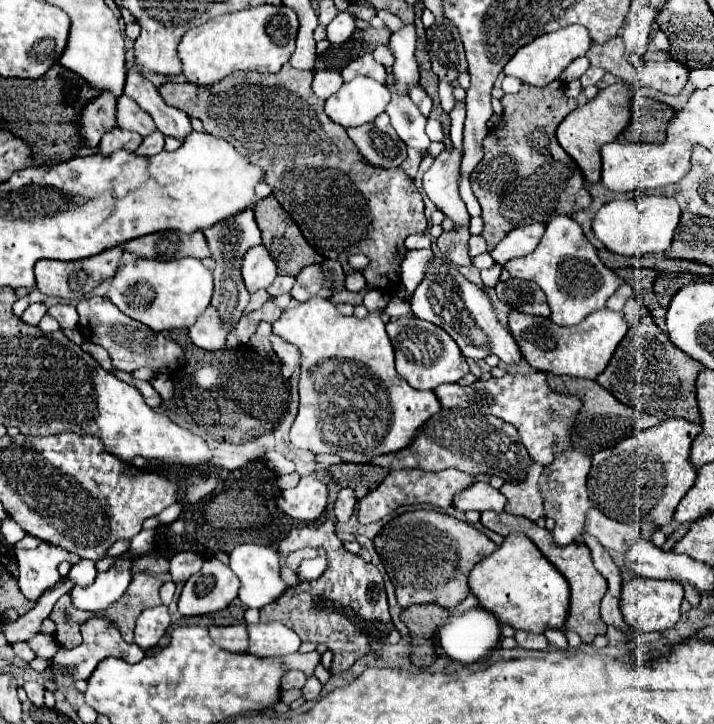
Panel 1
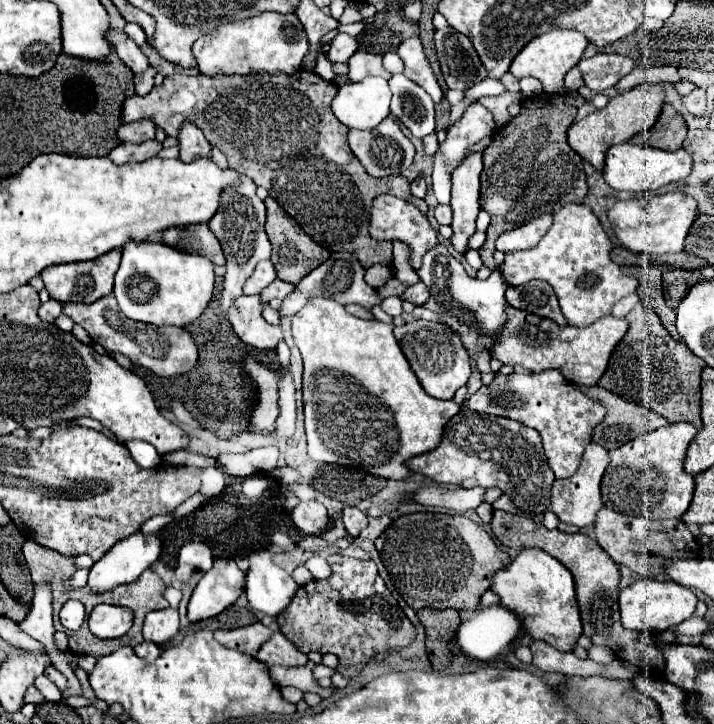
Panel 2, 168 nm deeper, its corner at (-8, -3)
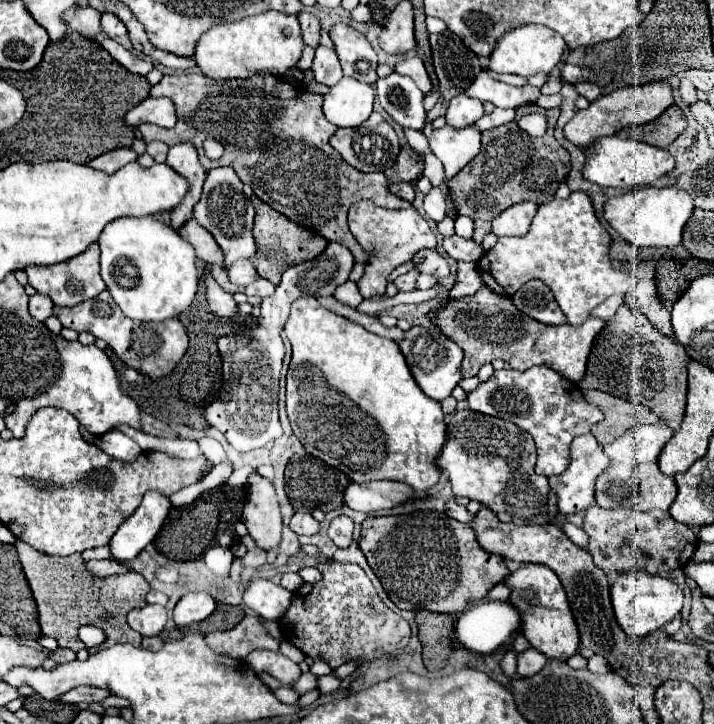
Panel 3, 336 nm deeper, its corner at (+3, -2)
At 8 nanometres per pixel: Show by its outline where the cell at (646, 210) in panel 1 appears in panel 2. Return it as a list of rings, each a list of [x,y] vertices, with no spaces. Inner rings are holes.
[[[667,192],[659,196],[643,196],[625,202],[617,202],[609,212],[611,228],[623,248],[631,252],[647,252],[647,254],[667,254],[681,252],[685,236],[697,218],[697,204],[691,196],[683,192]]]

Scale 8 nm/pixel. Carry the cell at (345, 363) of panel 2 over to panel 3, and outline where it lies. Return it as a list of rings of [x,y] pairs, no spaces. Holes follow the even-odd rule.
[[[300,297],[292,303],[284,331],[292,345],[292,361],[286,375],[286,413],[304,449],[326,465],[344,471],[350,481],[404,481],[414,489],[414,499],[426,499],[428,489],[438,483],[442,473],[436,459],[446,443],[446,423],[440,403],[420,391],[398,343],[324,309],[316,297]]]

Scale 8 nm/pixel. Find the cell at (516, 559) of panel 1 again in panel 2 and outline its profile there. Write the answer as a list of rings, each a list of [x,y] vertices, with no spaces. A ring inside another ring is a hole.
[[[539,548],[519,550],[509,566],[495,572],[495,578],[491,580],[491,592],[499,596],[501,606],[511,610],[521,620],[523,628],[533,640],[545,640],[559,650],[573,650],[577,638],[581,636],[581,618],[573,576],[551,554]]]

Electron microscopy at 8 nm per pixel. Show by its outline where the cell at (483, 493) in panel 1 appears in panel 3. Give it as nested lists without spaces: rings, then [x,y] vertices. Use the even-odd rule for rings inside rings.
[[[370,481],[370,483],[350,483],[344,491],[344,505],[354,511],[372,513],[378,509],[392,509],[408,501],[412,489],[398,481]]]

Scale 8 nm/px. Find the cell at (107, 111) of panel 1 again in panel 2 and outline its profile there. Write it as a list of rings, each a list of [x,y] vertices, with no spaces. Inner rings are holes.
[[[297,70],[295,74],[249,74],[249,76],[187,76],[175,74],[167,76],[159,88],[153,88],[145,98],[129,96],[121,108],[121,120],[137,122],[137,120],[153,120],[157,126],[165,128],[167,136],[177,136],[179,126],[185,120],[195,122],[205,138],[221,148],[227,156],[231,168],[239,174],[249,176],[257,186],[263,186],[271,198],[275,198],[289,216],[293,216],[299,226],[323,248],[329,252],[351,252],[357,256],[363,268],[371,268],[373,264],[389,266],[393,260],[391,242],[375,240],[369,236],[369,216],[373,198],[379,194],[391,194],[403,198],[419,212],[427,216],[427,202],[413,196],[409,190],[409,180],[405,176],[391,176],[391,178],[373,178],[367,176],[365,168],[355,160],[347,144],[347,126],[343,126],[331,112],[331,102],[337,96],[337,86],[319,78],[315,72]]]

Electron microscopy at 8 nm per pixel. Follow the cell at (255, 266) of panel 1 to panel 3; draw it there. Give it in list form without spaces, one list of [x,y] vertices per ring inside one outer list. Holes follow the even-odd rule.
[[[240,259],[240,261],[232,263],[232,267],[228,267],[228,279],[230,279],[234,285],[246,287],[246,285],[250,285],[256,277],[258,277],[258,273],[256,273],[256,269],[252,267],[252,263],[250,263],[248,259]]]

